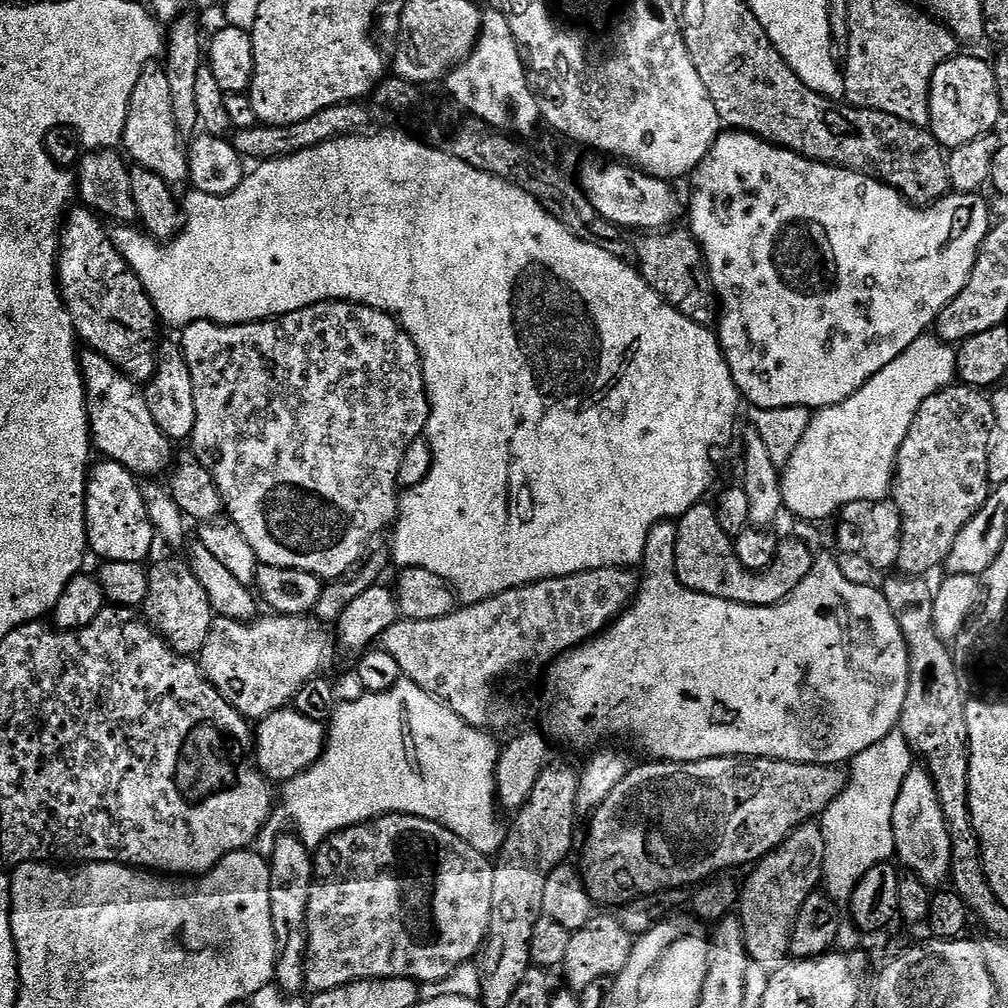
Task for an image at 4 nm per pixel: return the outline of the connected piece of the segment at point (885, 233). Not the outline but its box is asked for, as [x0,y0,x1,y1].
[686,130,990,410]

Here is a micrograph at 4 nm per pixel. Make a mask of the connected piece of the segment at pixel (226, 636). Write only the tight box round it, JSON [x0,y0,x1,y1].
[198,614,338,722]

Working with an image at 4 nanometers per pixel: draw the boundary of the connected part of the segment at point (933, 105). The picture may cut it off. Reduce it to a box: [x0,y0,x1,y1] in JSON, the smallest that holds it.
[928,54,1002,149]

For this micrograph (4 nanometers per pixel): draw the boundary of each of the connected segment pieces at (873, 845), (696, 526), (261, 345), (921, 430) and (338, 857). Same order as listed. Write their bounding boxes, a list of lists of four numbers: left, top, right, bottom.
[[822,730,914,902],[674,502,814,608],[182,300,432,582],[890,386,995,578],[306,814,494,993]]

